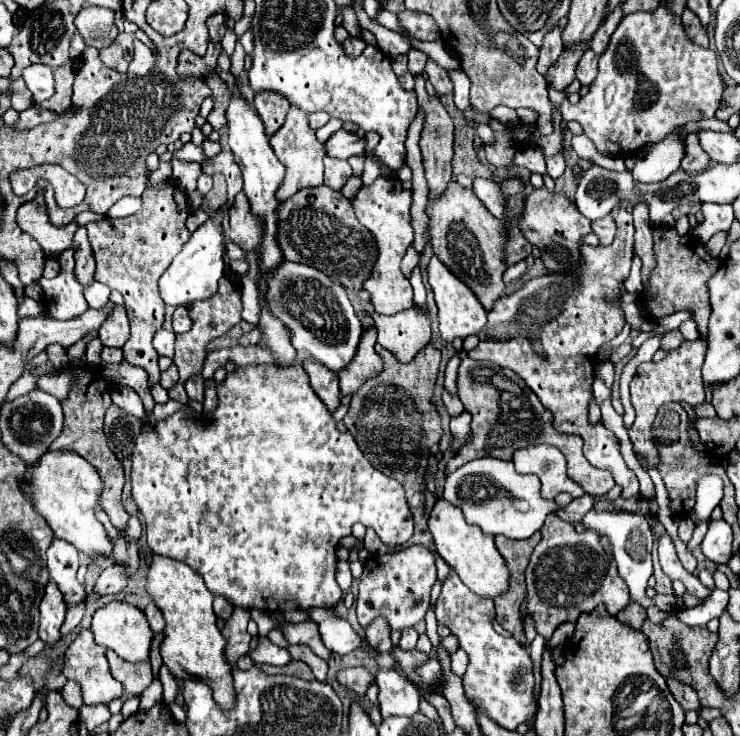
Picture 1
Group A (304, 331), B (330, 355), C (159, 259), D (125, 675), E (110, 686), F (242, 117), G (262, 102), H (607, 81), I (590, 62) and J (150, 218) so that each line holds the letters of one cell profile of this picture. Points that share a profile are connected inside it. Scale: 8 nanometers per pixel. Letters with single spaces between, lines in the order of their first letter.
A B
C J
D
E
F
G
H
I

